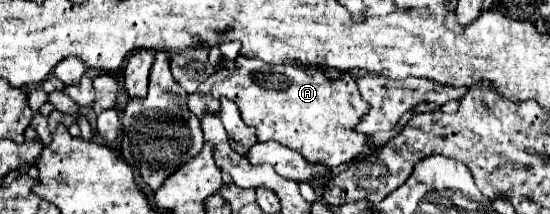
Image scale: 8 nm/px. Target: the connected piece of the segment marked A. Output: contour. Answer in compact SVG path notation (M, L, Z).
M238 55L234 61L220 59L222 67L216 69L196 93L186 97L188 109L202 121L204 115L220 115L220 97L228 97L238 105L240 117L246 125L256 129L258 141L278 141L280 145L298 151L310 163L326 163L330 169L336 169L342 163L348 163L356 155L364 153L368 147L368 135L356 133L354 125L368 113L370 105L360 97L352 77L342 77L336 83L330 83L322 71L306 71L302 65L266 65L258 59L248 59Z

